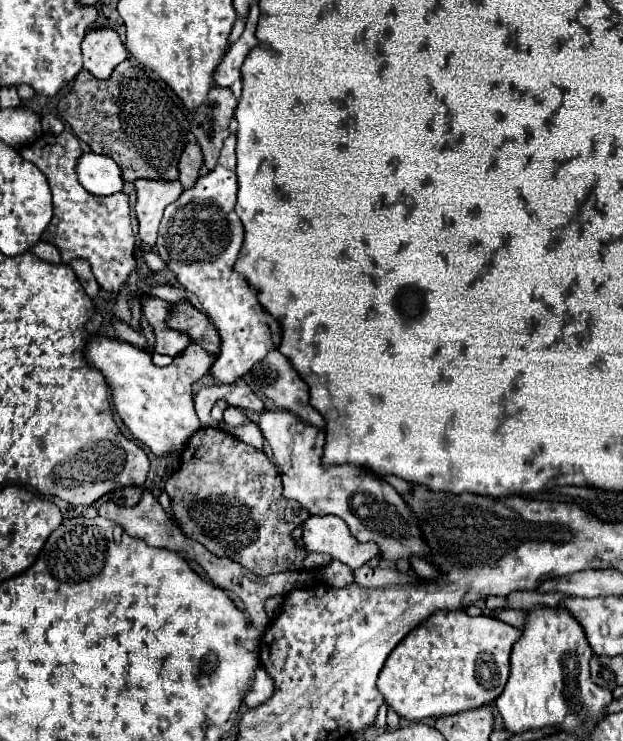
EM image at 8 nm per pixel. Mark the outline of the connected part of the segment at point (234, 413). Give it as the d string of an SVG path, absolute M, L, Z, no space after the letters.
M230 406L230 408L224 412L224 420L226 420L230 426L242 426L242 424L248 422L248 416L246 416L244 410Z

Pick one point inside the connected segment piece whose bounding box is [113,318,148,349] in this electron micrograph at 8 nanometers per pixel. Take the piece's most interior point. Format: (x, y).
(125, 333)

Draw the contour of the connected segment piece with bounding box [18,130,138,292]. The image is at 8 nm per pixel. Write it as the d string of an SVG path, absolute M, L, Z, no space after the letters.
M68 130L60 134L42 134L36 142L18 150L22 158L30 160L40 172L44 172L50 184L54 218L42 234L42 240L54 244L60 250L62 264L70 264L76 258L86 260L100 288L106 292L120 292L126 286L128 276L138 272L138 262L134 258L136 238L130 230L128 196L124 192L112 196L94 196L86 192L76 178L78 150L82 148L76 136Z

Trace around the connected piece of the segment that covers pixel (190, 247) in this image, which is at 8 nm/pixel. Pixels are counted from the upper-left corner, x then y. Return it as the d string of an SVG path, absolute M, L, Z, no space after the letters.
M230 134L216 168L208 176L198 178L190 190L184 190L180 198L164 210L156 242L158 256L176 274L176 280L198 298L200 306L218 328L222 348L212 366L216 384L232 384L242 378L250 372L254 362L260 362L270 350L276 350L282 340L280 326L274 326L272 334L272 316L258 304L258 292L246 284L244 276L232 276L244 240L242 222L234 212L236 192L236 136Z

